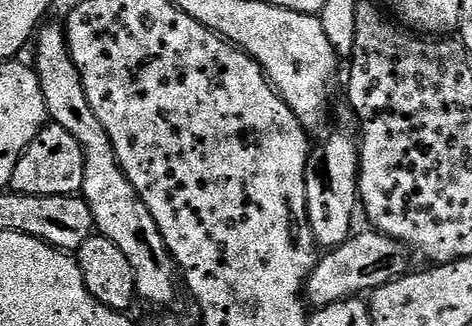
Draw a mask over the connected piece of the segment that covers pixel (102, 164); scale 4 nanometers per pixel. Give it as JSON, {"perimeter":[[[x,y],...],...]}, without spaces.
{"perimeter":[[[49,24],[36,36],[36,71],[44,90],[49,119],[64,126],[64,130],[68,130],[84,150],[84,186],[81,195],[92,210],[97,231],[106,236],[108,242],[116,242],[116,246],[120,246],[124,253],[124,258],[128,258],[137,295],[141,299],[143,296],[150,304],[170,304],[178,296],[180,269],[160,234],[160,226],[156,226],[156,218],[152,218],[148,206],[142,201],[142,195],[134,189],[132,182],[128,182],[124,170],[120,170],[114,147],[108,138],[108,130],[100,126],[100,118],[96,118],[96,114],[92,114],[92,106],[88,106],[80,74],[66,45],[65,31],[59,25],[57,28],[56,25]]]}

